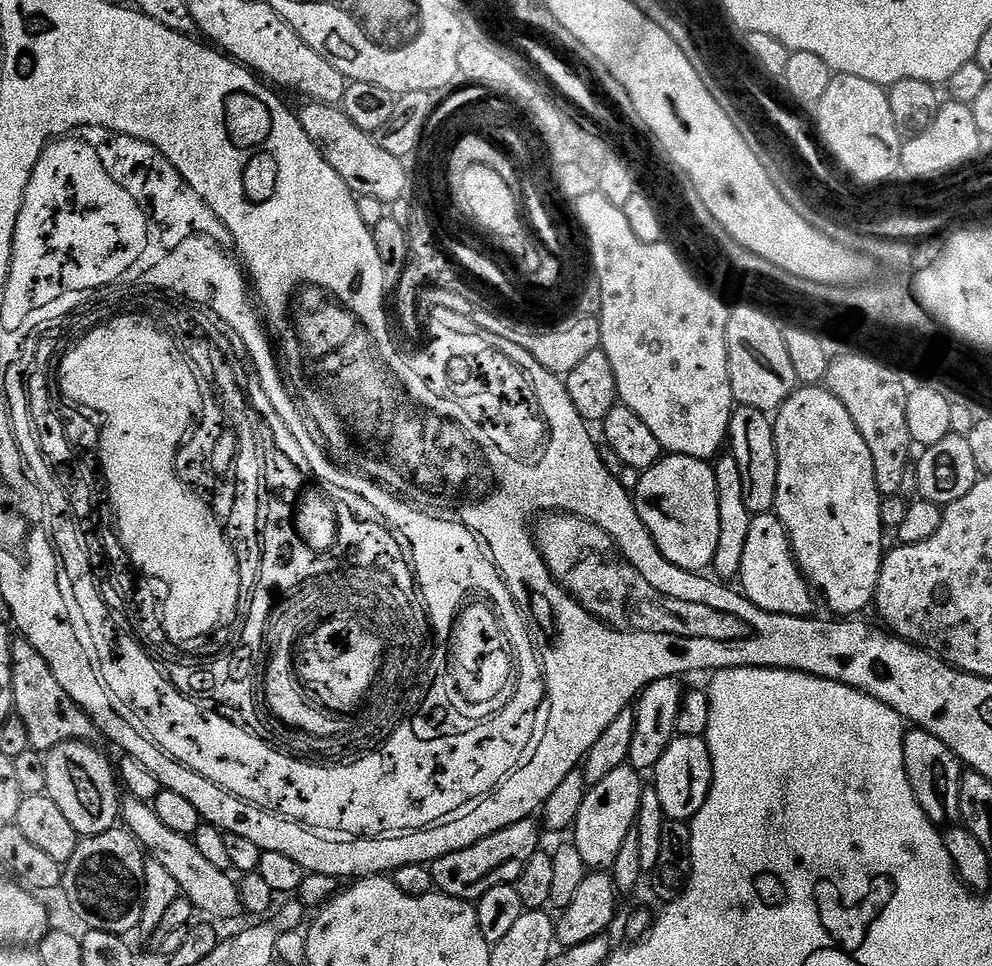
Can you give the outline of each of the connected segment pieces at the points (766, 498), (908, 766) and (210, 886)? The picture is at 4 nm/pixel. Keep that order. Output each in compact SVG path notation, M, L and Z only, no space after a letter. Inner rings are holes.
M737 407L733 411L732 421L728 427L730 455L735 458L738 474L742 478L742 502L746 502L746 510L753 514L768 514L776 507L778 458L776 439L772 437L772 425L769 413Z
M913 727L904 734L904 769L918 806L922 806L922 810L932 819L933 824L955 825L960 819L958 790L962 765L960 759L950 750L950 746L934 738L934 734Z
M148 810L144 820L136 820L130 825L130 831L140 842L140 847L151 859L159 862L161 866L178 882L183 899L190 901L197 913L205 912L205 917L230 919L239 917L242 909L239 898L237 881L231 878L228 872L223 872L205 859L198 846L195 845L193 837L174 834L170 826L162 826L155 811Z

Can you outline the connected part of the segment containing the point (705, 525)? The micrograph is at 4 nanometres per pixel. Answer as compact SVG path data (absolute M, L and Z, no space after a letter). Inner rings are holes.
M665 455L653 468L643 472L634 499L646 530L650 530L658 550L670 563L697 574L711 569L714 550L718 550L718 490L716 469L709 461L689 456Z

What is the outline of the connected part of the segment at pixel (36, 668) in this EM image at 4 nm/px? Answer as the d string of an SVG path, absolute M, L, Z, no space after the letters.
M16 638L12 642L12 703L15 715L26 722L29 745L38 752L47 753L53 744L73 739L92 728L87 714L58 686L58 678L46 666L44 652L28 638Z

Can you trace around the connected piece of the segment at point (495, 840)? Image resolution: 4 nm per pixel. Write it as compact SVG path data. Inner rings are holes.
M529 818L482 838L482 842L474 842L474 846L466 846L466 850L454 850L454 854L433 860L430 867L435 891L450 898L475 902L486 890L494 890L494 886L515 884L522 870L526 870L526 862L530 862L541 847L540 832L541 825Z

